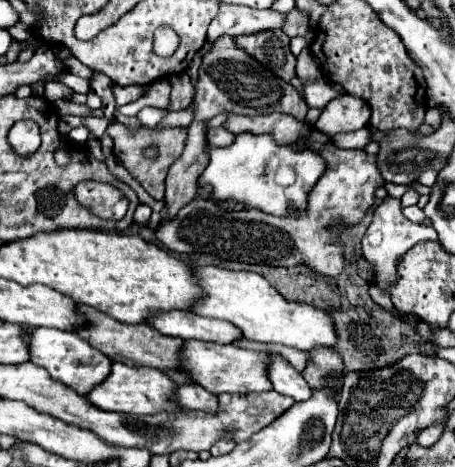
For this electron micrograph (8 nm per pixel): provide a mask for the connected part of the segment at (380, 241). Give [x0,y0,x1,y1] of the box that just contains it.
[362,196,438,290]

